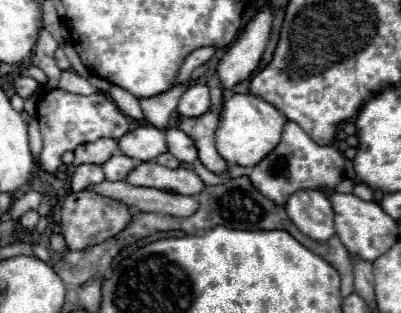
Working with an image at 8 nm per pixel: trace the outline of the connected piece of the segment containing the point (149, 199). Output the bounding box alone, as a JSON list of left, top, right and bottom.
[91,181,199,217]

